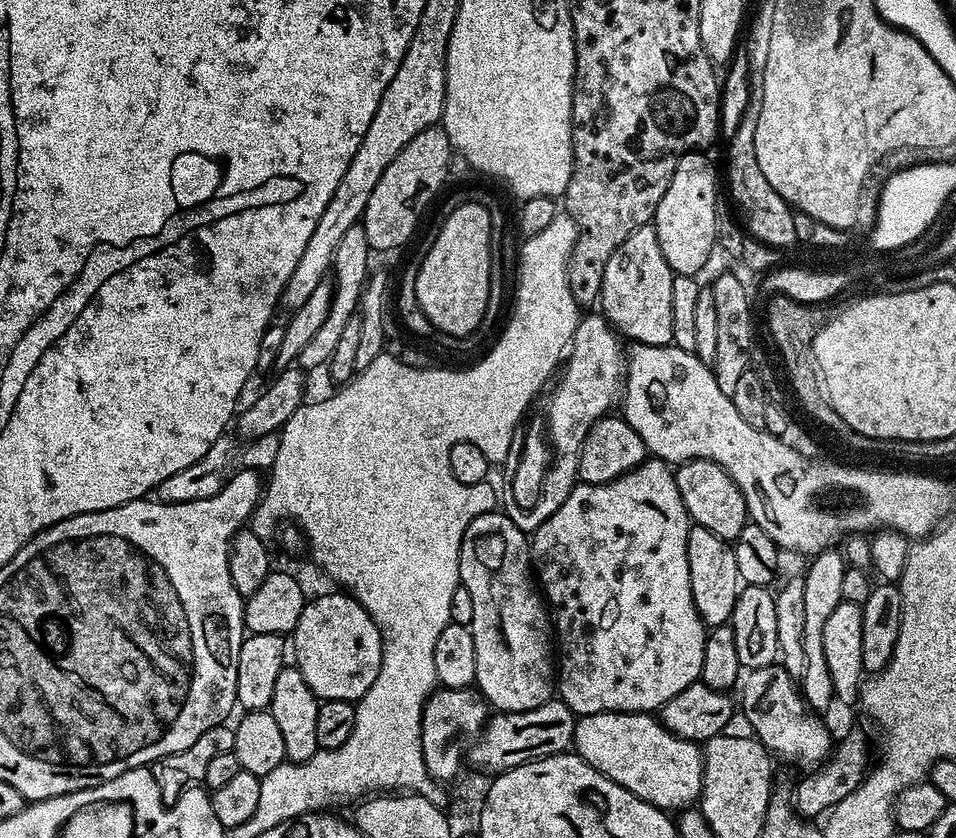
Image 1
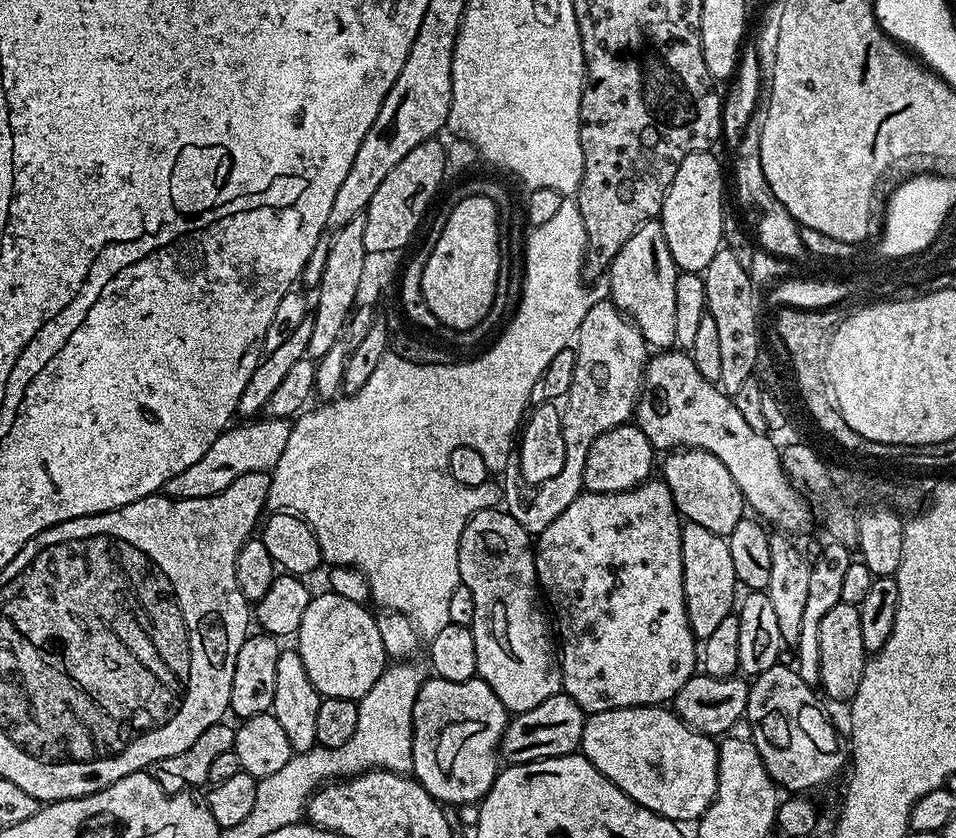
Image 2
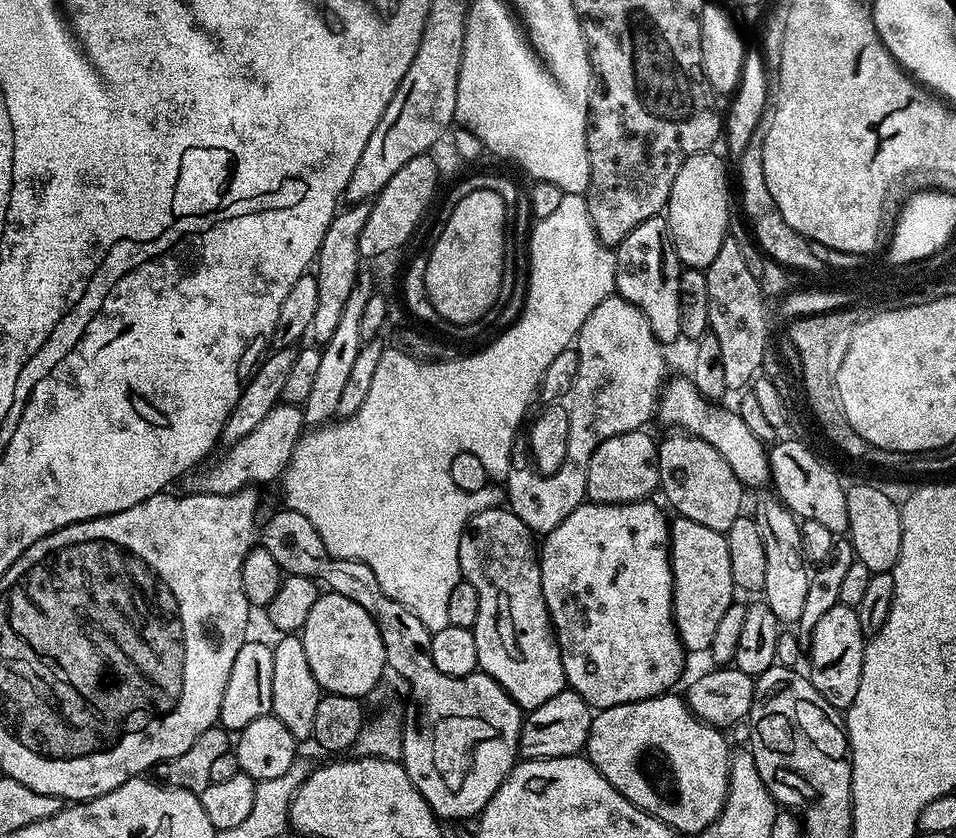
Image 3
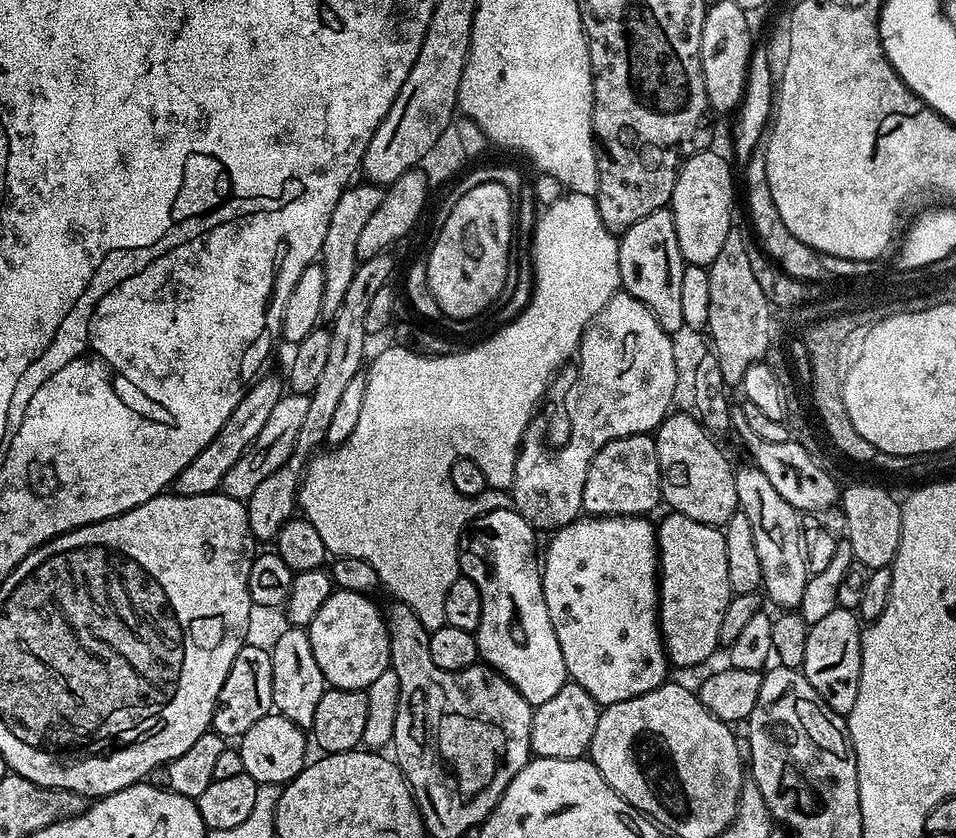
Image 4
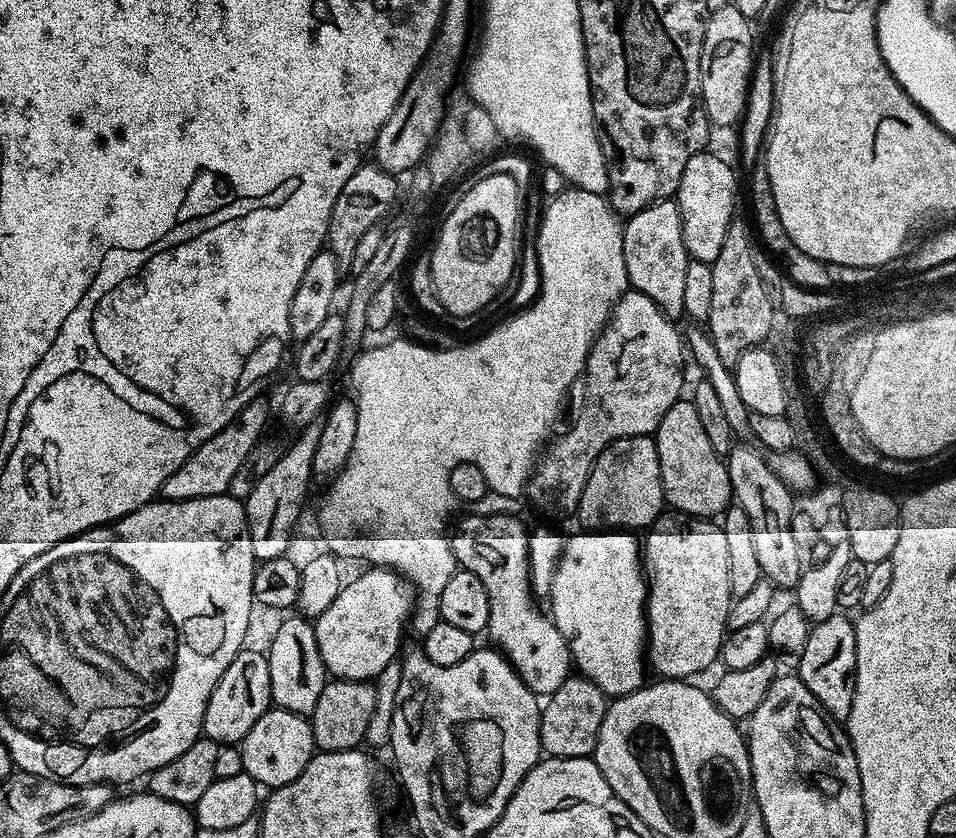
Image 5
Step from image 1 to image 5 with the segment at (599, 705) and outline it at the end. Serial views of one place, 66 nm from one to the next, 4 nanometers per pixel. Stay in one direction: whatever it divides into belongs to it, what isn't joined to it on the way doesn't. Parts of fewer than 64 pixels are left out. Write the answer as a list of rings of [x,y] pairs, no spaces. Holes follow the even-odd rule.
[[[580,530],[577,536],[572,536],[564,540],[564,550],[557,563],[556,573],[553,576],[552,585],[546,595],[546,600],[552,603],[550,615],[562,638],[566,638],[568,649],[574,661],[574,668],[581,676],[585,676],[598,690],[602,690],[609,698],[625,696],[631,692],[645,687],[644,668],[646,672],[646,641],[648,639],[648,618],[646,615],[646,605],[648,602],[648,581],[644,578],[644,566],[642,563],[642,544],[639,539],[635,540],[633,533],[628,530]]]

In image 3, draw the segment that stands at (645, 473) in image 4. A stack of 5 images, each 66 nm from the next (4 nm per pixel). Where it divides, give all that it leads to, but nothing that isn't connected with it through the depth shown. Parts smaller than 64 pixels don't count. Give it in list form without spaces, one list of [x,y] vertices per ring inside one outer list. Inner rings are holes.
[[[647,431],[627,432],[614,438],[606,438],[594,450],[588,463],[589,501],[598,504],[633,504],[647,500],[660,487],[660,467],[658,466],[657,437],[647,436]]]

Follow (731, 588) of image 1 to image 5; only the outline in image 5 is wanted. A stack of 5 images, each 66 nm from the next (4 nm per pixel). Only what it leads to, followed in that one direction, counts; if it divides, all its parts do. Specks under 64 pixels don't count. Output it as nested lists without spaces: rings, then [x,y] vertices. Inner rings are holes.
[[[675,510],[665,511],[647,529],[642,540],[644,578],[648,581],[648,639],[646,660],[660,678],[688,680],[696,678],[712,663],[717,663],[729,631],[728,615],[734,599],[730,590],[730,566],[726,563],[726,534],[719,523],[699,516],[686,516]]]

